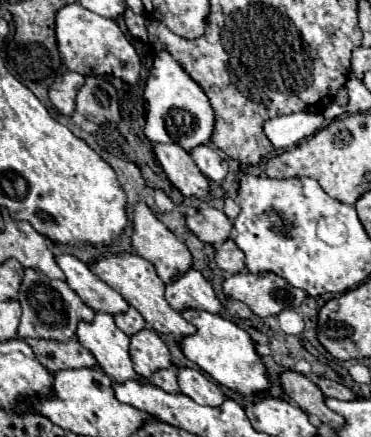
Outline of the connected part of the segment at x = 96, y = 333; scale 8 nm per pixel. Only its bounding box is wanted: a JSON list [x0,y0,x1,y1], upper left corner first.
[76,312,140,382]

